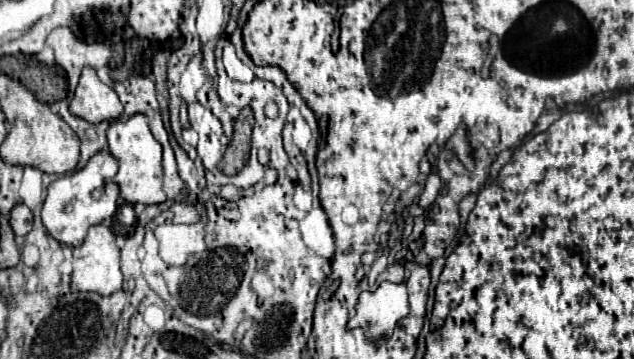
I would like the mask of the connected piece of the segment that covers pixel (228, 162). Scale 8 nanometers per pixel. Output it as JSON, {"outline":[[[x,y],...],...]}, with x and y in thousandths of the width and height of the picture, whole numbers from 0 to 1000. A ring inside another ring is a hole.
{"outline":[[[396,301],[382,304],[369,343],[364,398],[358,404],[358,421],[349,443],[352,471],[368,471],[368,482],[377,482],[383,471],[383,460],[393,443],[399,348],[401,323]]]}

